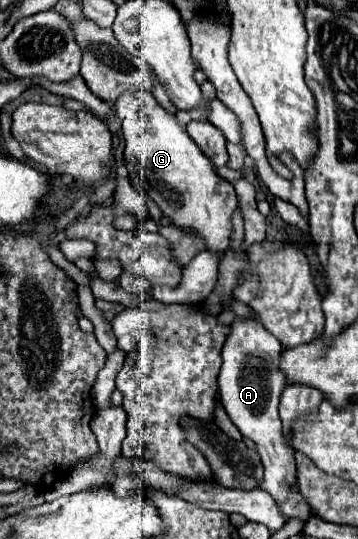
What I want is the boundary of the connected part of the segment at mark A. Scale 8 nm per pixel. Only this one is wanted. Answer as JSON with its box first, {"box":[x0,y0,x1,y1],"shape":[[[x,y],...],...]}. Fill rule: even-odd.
{"box":[217,319,313,523],"shape":[[[237,319],[223,347],[223,365],[217,381],[219,381],[221,405],[225,407],[227,415],[237,425],[241,435],[253,439],[257,445],[257,451],[265,467],[265,481],[261,489],[273,495],[285,519],[301,519],[307,523],[313,517],[313,511],[309,503],[303,501],[303,495],[297,489],[295,451],[289,447],[287,439],[283,439],[281,419],[277,413],[279,395],[287,381],[283,379],[283,371],[279,371],[281,353],[283,353],[281,343],[259,321]]]}

